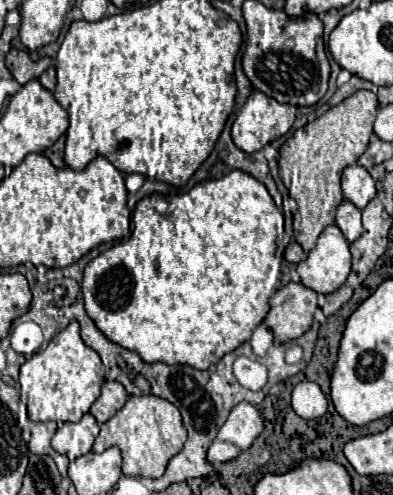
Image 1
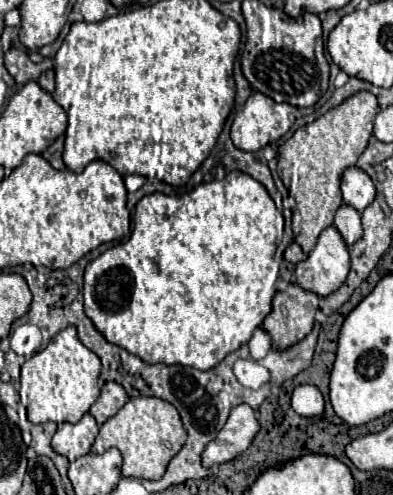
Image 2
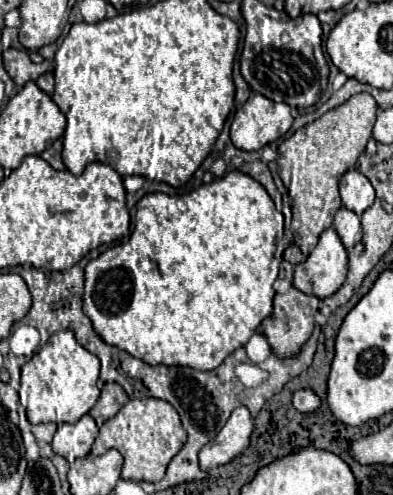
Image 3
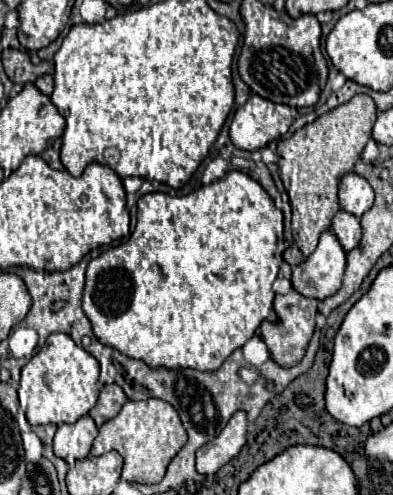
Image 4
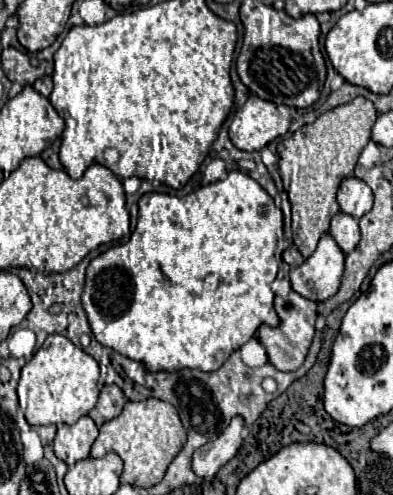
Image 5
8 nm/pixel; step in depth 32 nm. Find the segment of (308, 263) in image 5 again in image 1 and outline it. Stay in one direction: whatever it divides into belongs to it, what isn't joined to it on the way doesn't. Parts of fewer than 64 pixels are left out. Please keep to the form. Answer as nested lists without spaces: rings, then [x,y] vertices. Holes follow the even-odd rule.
[[[336,224],[324,228],[314,250],[302,260],[296,270],[300,282],[318,294],[330,294],[338,290],[350,274],[350,244]]]

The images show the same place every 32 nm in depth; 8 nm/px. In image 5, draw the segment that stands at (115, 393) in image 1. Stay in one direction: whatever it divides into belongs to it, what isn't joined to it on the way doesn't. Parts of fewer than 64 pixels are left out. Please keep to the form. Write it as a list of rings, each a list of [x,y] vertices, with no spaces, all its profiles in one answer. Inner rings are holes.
[[[110,384],[110,386],[104,386],[104,388],[102,388],[100,398],[98,398],[98,404],[90,410],[88,416],[90,416],[98,426],[102,426],[104,422],[116,418],[116,416],[122,412],[124,404],[126,404],[124,392],[122,392],[116,384]]]

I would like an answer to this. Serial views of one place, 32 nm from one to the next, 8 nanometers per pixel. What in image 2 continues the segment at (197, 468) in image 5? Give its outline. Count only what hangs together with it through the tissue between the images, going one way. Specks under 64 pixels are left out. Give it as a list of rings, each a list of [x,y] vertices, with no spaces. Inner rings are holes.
[[[238,404],[230,412],[230,418],[226,420],[224,428],[218,432],[216,440],[212,440],[206,446],[202,454],[204,466],[212,466],[214,462],[234,460],[238,454],[248,450],[258,430],[260,430],[260,422],[256,410],[250,408],[248,404]]]

